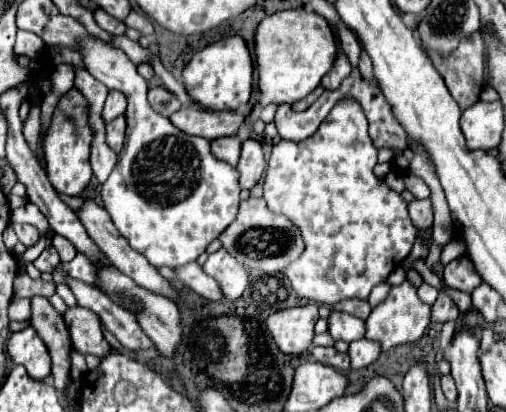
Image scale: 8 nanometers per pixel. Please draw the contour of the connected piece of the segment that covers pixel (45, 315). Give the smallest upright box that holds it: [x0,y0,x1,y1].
[31,296,71,396]

